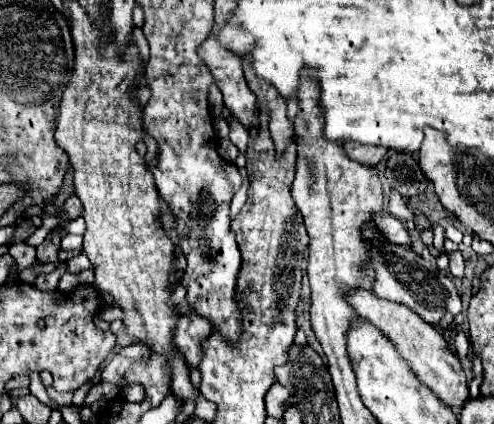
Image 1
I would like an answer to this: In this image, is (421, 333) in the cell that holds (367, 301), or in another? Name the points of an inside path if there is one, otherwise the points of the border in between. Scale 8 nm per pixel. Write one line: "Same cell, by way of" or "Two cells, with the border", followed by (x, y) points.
Same cell, by way of (412, 319)

